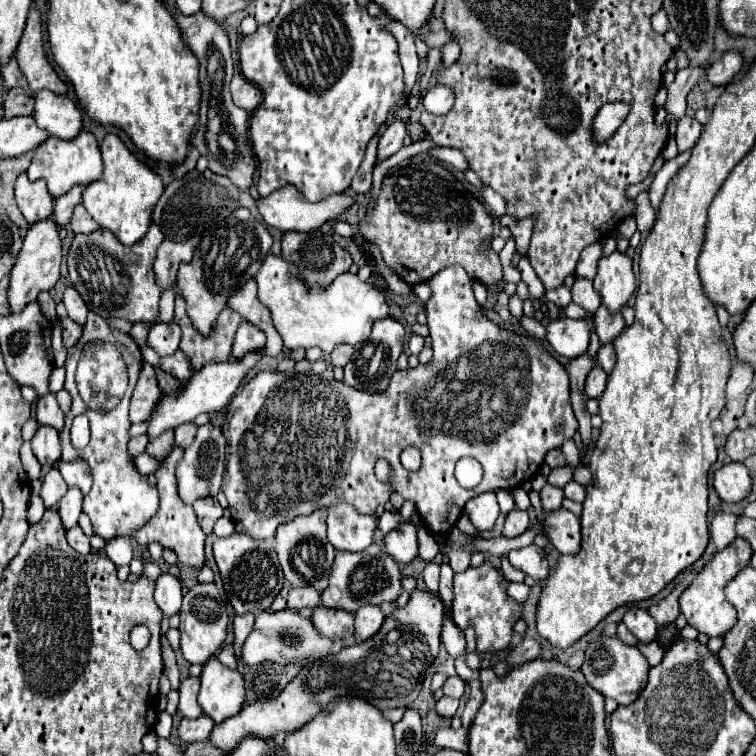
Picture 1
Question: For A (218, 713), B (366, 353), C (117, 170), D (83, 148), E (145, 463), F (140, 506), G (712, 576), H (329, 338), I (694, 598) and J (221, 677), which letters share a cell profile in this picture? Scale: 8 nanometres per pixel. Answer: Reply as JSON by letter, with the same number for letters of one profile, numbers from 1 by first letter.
{"A":1,"B":2,"C":3,"D":4,"E":5,"F":6,"G":7,"H":8,"I":7,"J":1}

